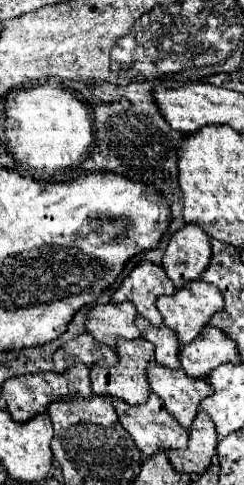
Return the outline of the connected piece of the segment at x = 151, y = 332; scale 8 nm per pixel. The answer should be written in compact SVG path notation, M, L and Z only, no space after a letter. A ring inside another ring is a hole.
M138 317L136 319L136 325L142 333L144 339L148 339L154 347L156 347L156 361L164 367L180 367L180 361L178 361L178 351L180 351L180 343L174 335L172 329L160 325L160 327L154 327L150 325L150 321L146 321L144 317Z

